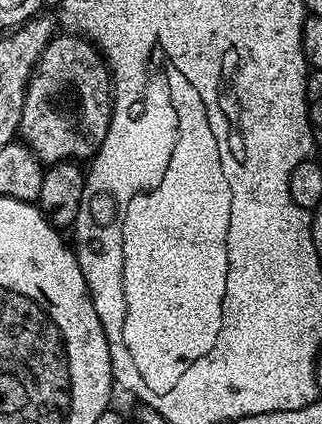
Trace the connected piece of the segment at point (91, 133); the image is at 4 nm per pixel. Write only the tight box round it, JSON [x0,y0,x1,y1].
[18,35,108,166]

